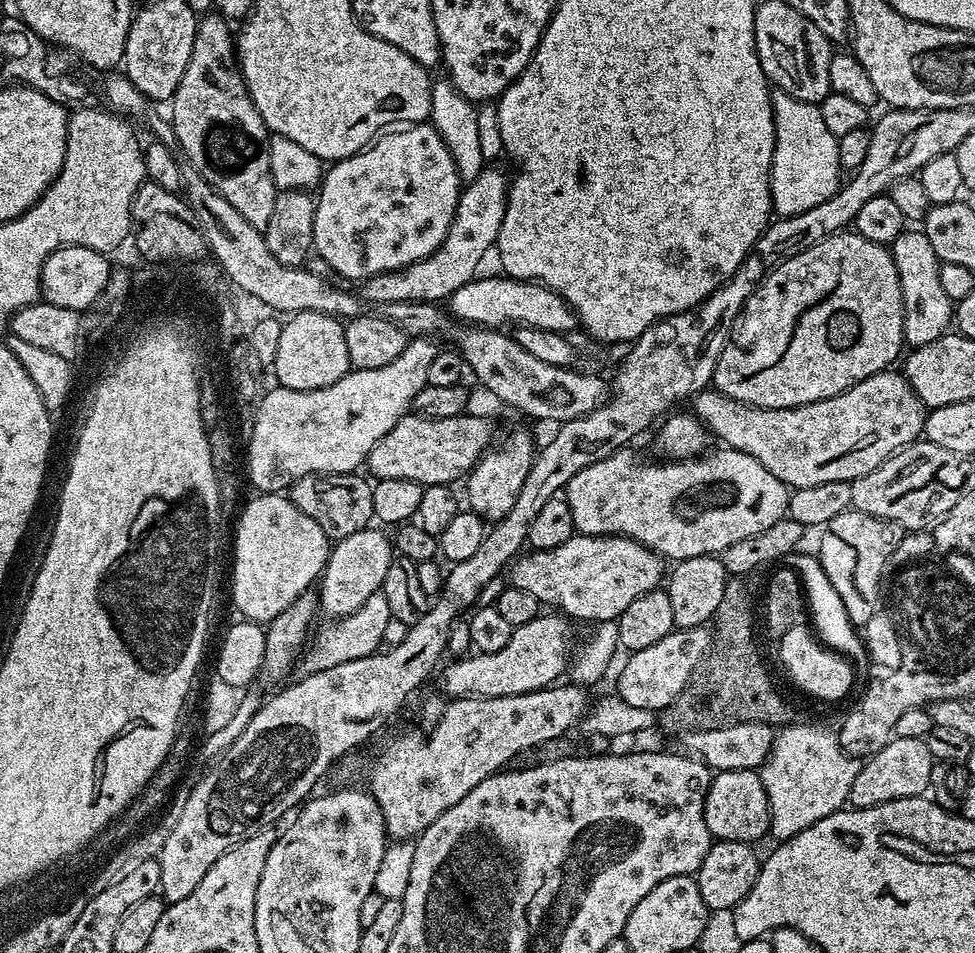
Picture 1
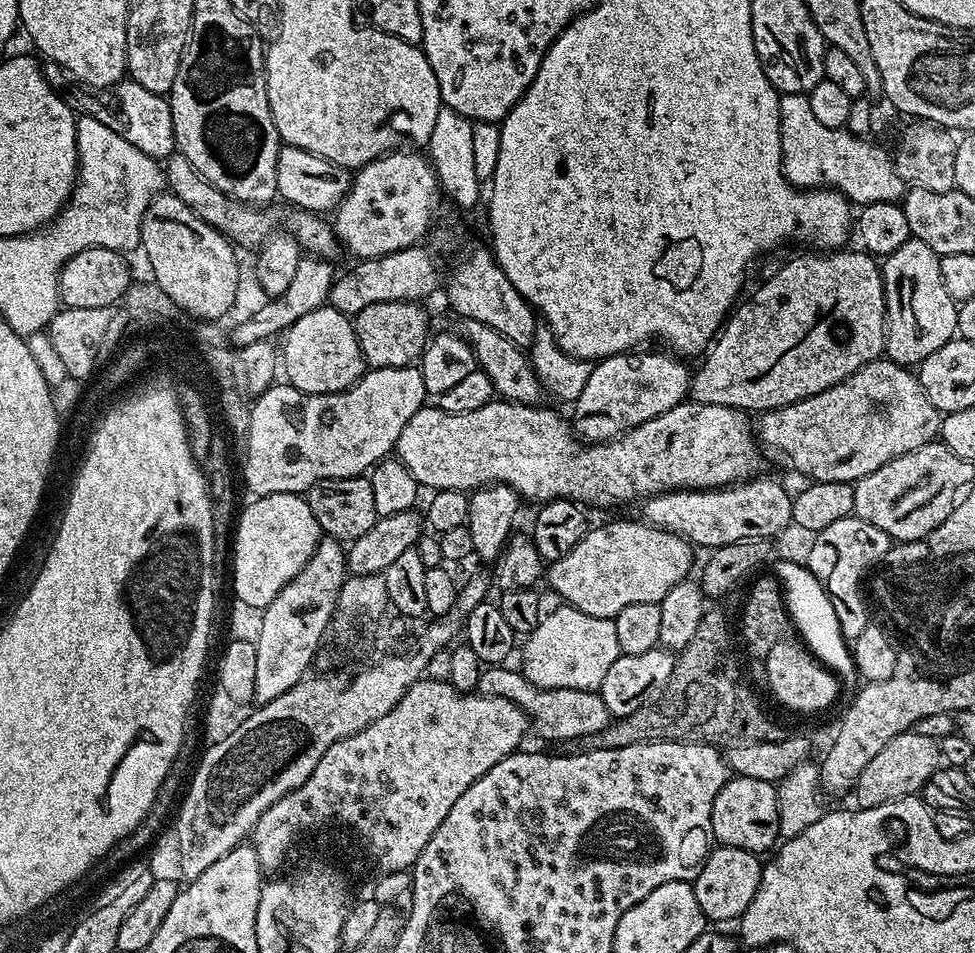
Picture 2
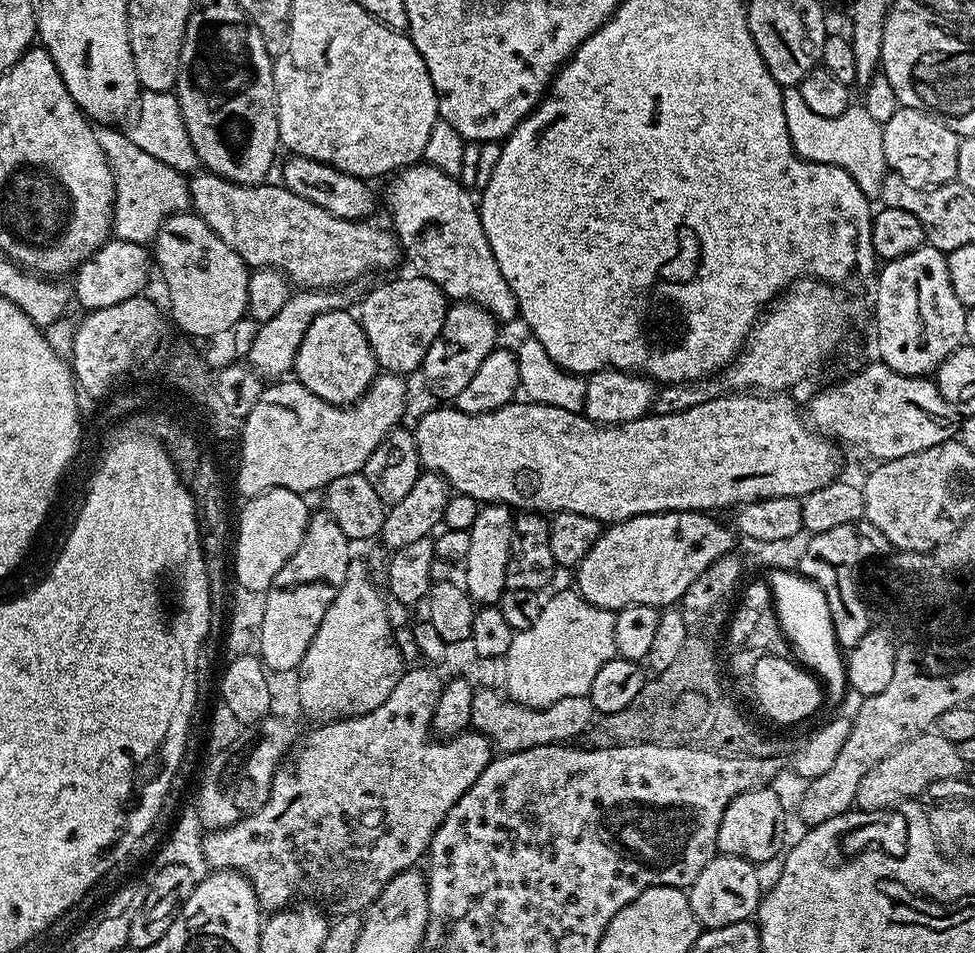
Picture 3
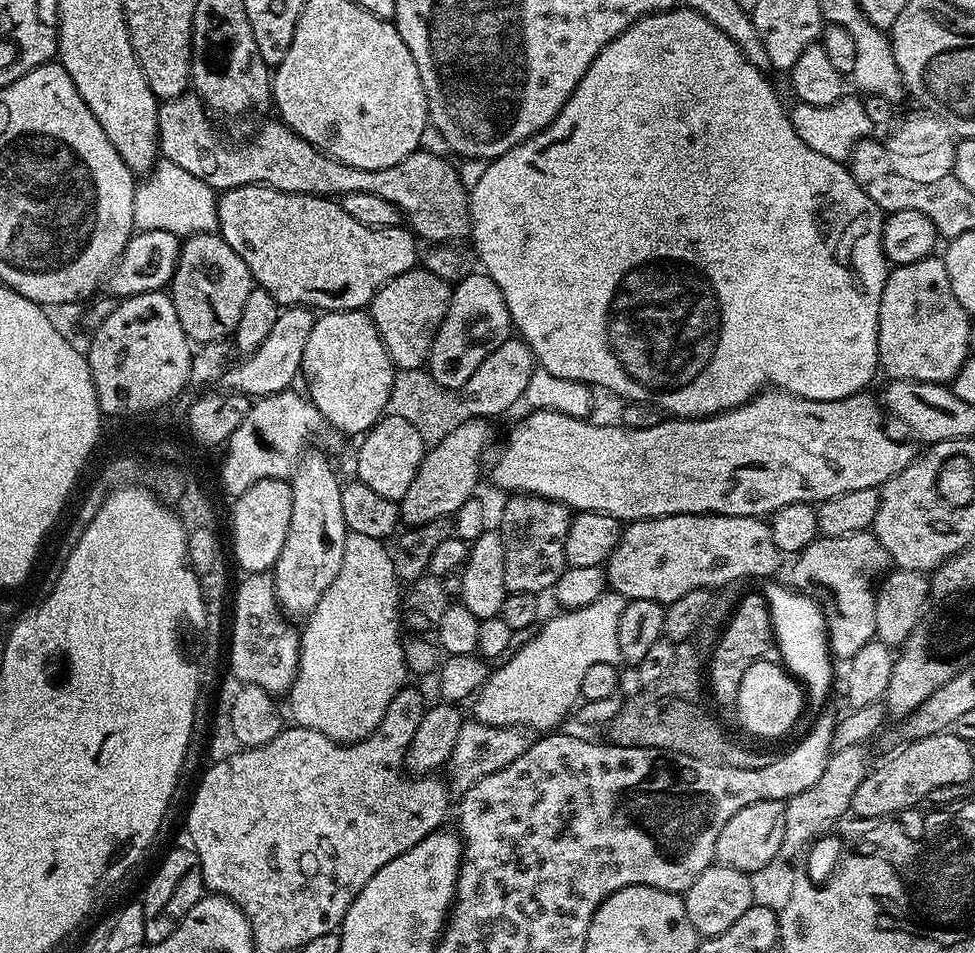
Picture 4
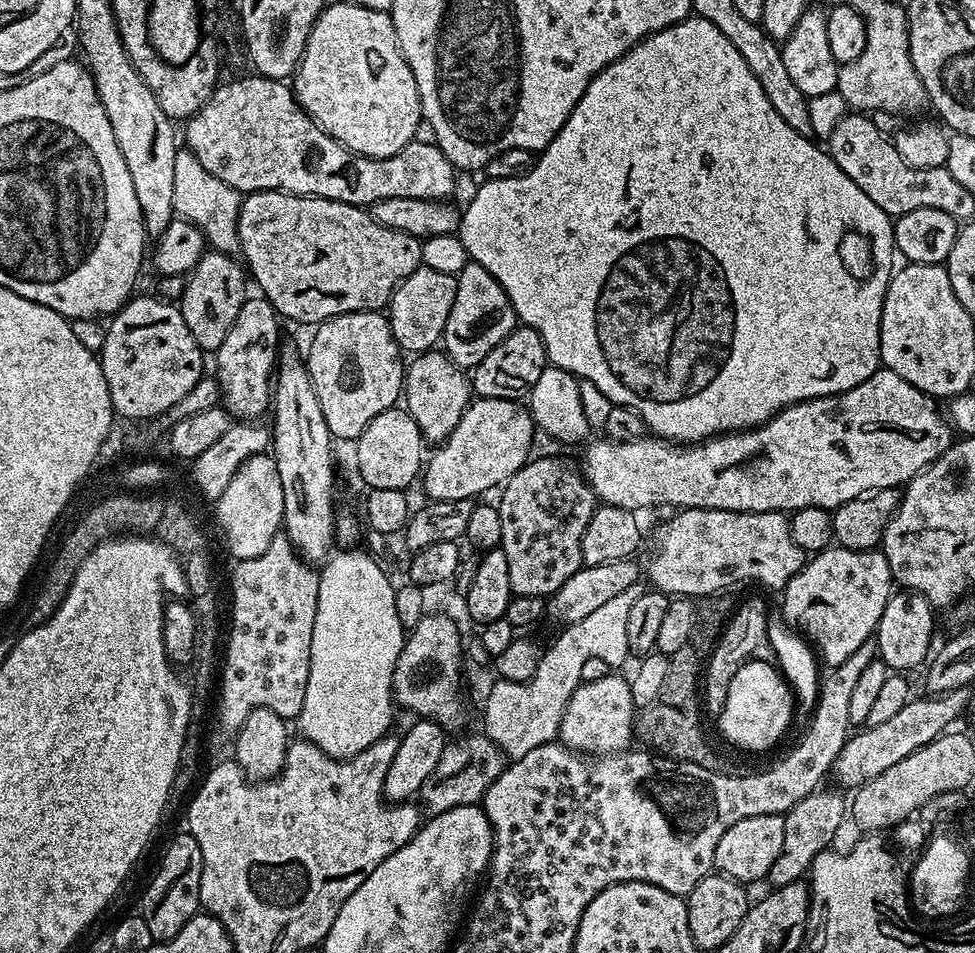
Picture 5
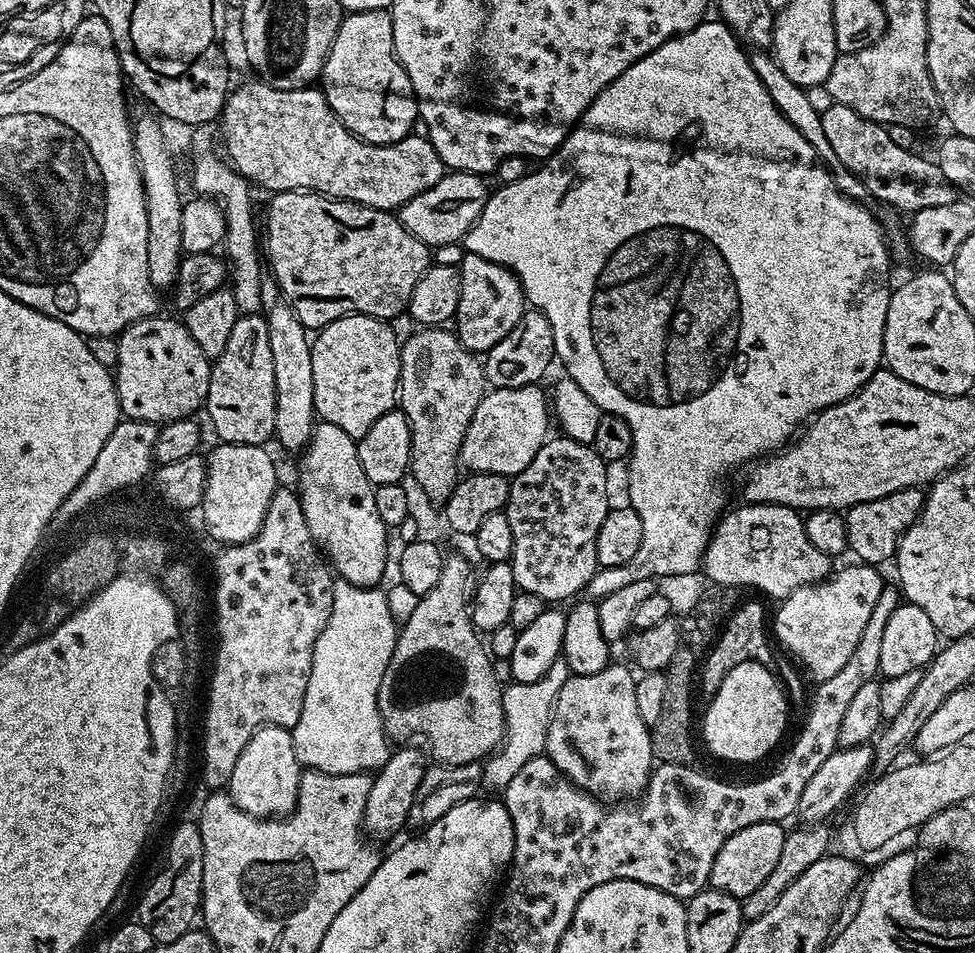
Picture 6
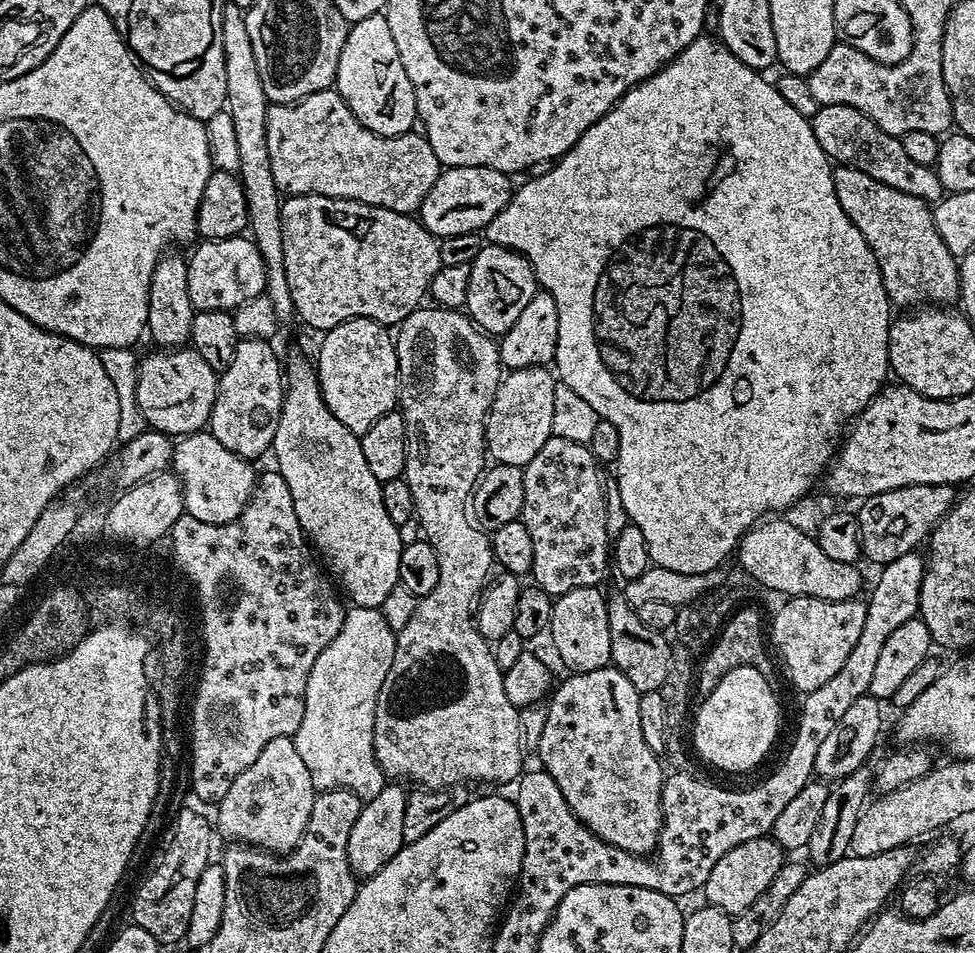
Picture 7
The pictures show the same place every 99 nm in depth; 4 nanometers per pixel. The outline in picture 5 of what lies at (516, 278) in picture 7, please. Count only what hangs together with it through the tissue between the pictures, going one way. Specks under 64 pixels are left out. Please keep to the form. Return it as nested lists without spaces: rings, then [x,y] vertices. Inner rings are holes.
[[[469,262],[456,276],[454,306],[450,310],[450,318],[446,318],[442,351],[460,368],[477,368],[482,358],[486,358],[498,342],[505,340],[517,324],[516,311],[512,309],[510,298],[506,290],[502,290],[498,278],[494,278],[494,274],[482,265]]]

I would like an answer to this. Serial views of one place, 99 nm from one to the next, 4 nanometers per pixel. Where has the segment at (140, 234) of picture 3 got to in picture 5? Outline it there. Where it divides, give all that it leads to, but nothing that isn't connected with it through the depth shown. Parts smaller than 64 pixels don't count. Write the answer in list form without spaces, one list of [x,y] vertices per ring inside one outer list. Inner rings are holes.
[[[177,151],[174,158],[173,213],[179,219],[189,220],[194,226],[201,228],[204,231],[205,241],[215,251],[239,253],[238,214],[241,199],[242,193],[238,189],[222,182],[222,178],[214,178],[214,174],[210,174],[210,170],[205,170],[202,162],[198,162],[198,158],[194,158],[192,152]]]

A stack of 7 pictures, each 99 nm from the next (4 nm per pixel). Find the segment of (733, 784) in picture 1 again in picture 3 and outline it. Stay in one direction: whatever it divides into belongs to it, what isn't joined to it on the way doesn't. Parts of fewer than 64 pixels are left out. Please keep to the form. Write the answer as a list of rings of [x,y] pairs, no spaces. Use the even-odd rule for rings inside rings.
[[[772,786],[746,790],[746,794],[738,794],[730,806],[726,806],[726,814],[722,814],[722,822],[716,835],[717,849],[723,855],[734,858],[746,858],[751,864],[764,866],[767,860],[781,855],[784,844],[784,804]]]

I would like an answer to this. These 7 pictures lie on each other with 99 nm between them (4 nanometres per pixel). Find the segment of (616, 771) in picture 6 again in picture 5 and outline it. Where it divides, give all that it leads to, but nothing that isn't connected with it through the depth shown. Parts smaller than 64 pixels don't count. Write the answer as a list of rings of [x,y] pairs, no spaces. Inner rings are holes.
[[[611,674],[596,681],[583,681],[570,694],[560,723],[559,743],[573,752],[593,757],[610,756],[623,752],[634,740],[634,705],[632,685],[620,674]]]

